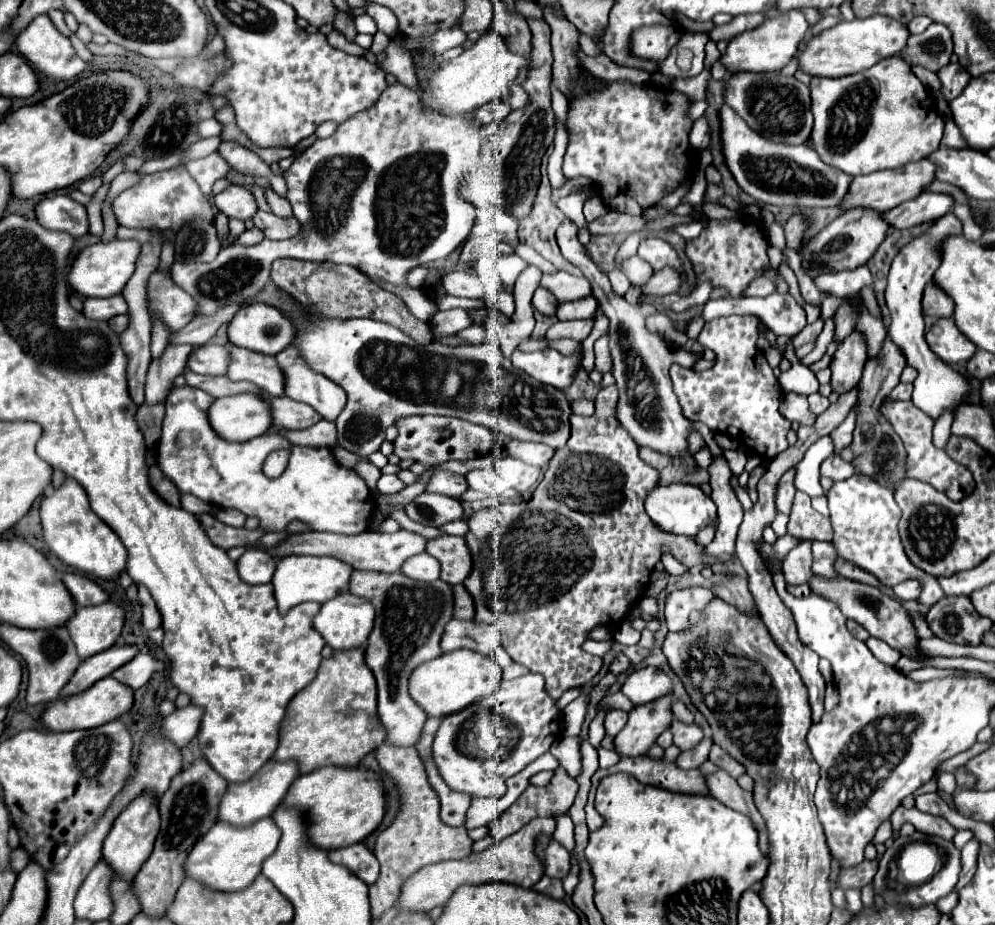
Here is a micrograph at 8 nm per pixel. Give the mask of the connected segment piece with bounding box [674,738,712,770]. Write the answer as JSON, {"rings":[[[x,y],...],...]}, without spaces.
{"rings":[[[704,738],[696,748],[686,750],[686,752],[680,752],[680,756],[674,760],[674,764],[676,764],[678,768],[682,768],[682,770],[698,768],[698,764],[702,764],[702,762],[708,758],[710,746],[712,746],[712,740],[710,740],[710,738]]]}

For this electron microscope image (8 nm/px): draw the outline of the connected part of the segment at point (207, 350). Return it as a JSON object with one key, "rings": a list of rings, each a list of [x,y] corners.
{"rings":[[[206,344],[196,348],[188,358],[188,368],[196,374],[220,376],[226,374],[230,364],[230,346],[212,346]]]}

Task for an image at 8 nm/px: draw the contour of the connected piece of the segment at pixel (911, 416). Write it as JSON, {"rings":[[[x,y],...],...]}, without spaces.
{"rings":[[[884,398],[884,402],[880,404],[878,410],[886,416],[886,420],[892,424],[892,428],[904,442],[904,448],[906,448],[904,468],[906,468],[908,478],[930,482],[934,488],[946,494],[954,502],[972,494],[976,482],[974,482],[970,470],[966,466],[950,460],[950,456],[944,454],[944,450],[940,450],[932,444],[934,420],[930,416],[926,416],[922,410],[918,410],[910,400],[892,400],[890,402],[890,398]]]}

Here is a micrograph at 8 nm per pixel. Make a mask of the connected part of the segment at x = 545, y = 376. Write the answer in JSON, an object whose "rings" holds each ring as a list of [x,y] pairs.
{"rings":[[[552,348],[512,354],[514,366],[524,370],[528,376],[536,378],[538,382],[554,386],[558,390],[564,390],[574,382],[574,376],[580,370],[580,362],[582,362],[582,354],[566,356]]]}

